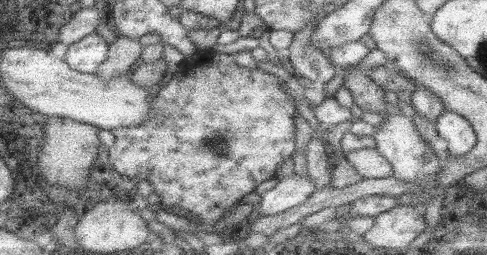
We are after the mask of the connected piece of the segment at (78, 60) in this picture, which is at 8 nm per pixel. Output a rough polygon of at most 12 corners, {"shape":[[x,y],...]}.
{"shape":[[95,32],[67,45],[64,62],[94,73],[108,44]]}

